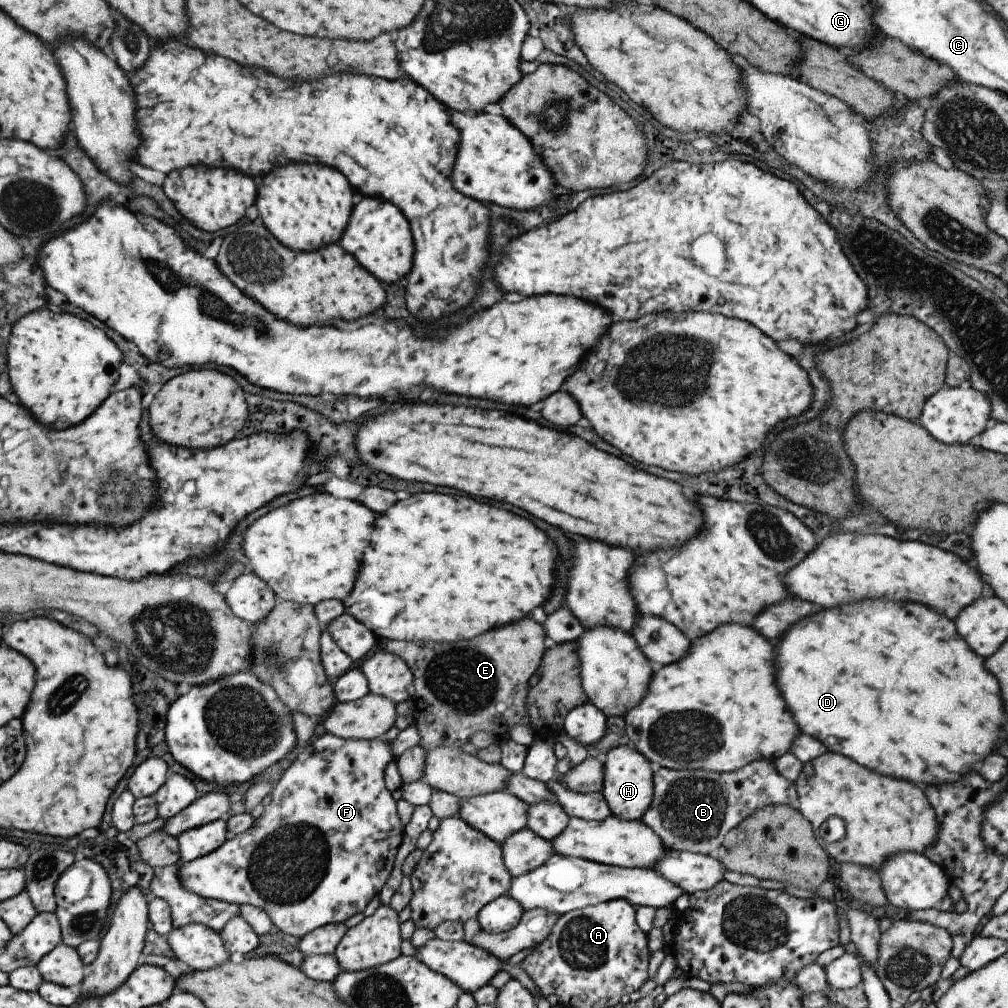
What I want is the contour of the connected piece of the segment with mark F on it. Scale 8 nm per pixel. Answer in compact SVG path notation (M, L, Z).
M318 732L309 742L300 745L294 756L291 757L289 767L281 774L277 783L272 786L270 792L271 802L264 806L263 812L255 819L249 830L245 830L243 834L233 836L231 840L225 840L219 848L212 850L209 854L204 854L189 862L180 863L177 878L180 878L181 886L185 890L190 890L192 893L206 899L231 902L231 904L238 906L251 904L255 908L261 908L265 914L268 914L269 920L271 920L276 930L298 939L317 927L331 923L343 923L353 914L363 912L363 908L369 900L379 894L381 886L389 877L395 854L397 854L397 849L402 842L404 825L399 822L395 801L384 784L385 767L393 759L389 742L380 739L342 739L329 733Z

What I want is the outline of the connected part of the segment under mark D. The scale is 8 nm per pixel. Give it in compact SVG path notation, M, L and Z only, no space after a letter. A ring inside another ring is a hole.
M861 600L853 606L843 606L841 614L837 606L829 610L819 610L817 614L797 620L781 634L781 640L775 646L775 686L779 688L779 694L787 710L791 710L791 716L795 724L799 726L801 734L807 734L819 740L832 753L839 752L840 755L843 754L851 758L853 762L857 762L859 766L865 766L879 774L911 780L917 784L931 784L931 786L933 784L943 786L941 782L947 782L947 784L957 782L961 774L965 774L977 762L981 762L991 752L999 734L1001 718L1003 718L997 680L991 678L991 674L983 668L981 658L975 656L967 648L967 644L959 638L959 634L955 640L953 622L947 620L943 614L937 614L935 610L929 610L921 604L911 604L911 602L905 604L905 602L887 602L887 600Z

